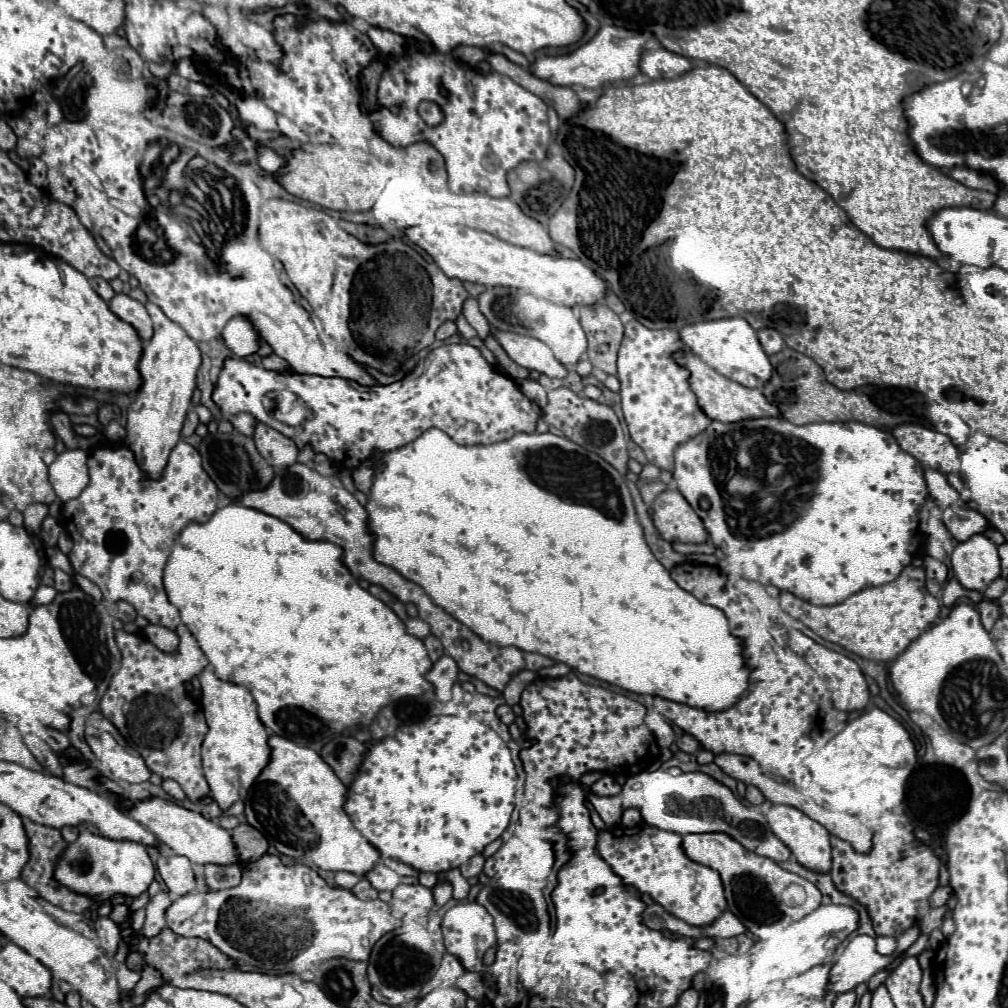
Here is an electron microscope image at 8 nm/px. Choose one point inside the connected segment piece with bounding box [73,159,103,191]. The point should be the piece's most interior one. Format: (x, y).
(85, 170)

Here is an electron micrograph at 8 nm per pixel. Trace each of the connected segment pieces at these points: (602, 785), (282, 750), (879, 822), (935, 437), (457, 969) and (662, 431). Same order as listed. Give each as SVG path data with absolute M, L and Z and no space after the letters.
M605 775L605 777L601 777L597 783L591 785L591 793L595 793L595 795L611 797L611 795L617 795L619 791L621 791L621 785L615 783L611 775Z
M271 737L271 761L263 769L263 773L257 777L255 785L251 787L247 799L245 799L245 817L247 823L253 825L257 831L261 831L267 841L283 855L289 855L297 861L311 861L319 869L327 871L347 871L359 877L365 877L381 859L379 851L353 827L351 819L343 811L343 803L347 797L347 787L339 781L335 771L309 747L295 745L289 739L283 737Z
M885 813L871 821L873 849L869 855L859 855L849 843L831 837L833 867L831 877L839 891L857 899L869 909L873 929L877 935L899 937L911 925L919 921L921 905L927 903L929 895L939 885L941 861L929 847L921 847L913 839L913 827L901 813Z
M917 423L897 425L891 433L899 441L899 447L911 453L923 467L943 475L959 471L959 449L947 435Z
M445 953L443 965L441 965L441 969L437 971L435 977L441 979L441 981L453 981L453 979L457 979L461 973L465 973L465 969L461 967L461 963L459 963L455 957L451 957L451 955Z
M629 321L625 325L625 337L623 337L623 343L621 343L621 349L619 349L619 359L617 359L617 369L619 369L617 377L621 381L621 391L619 393L621 393L623 417L625 417L625 423L629 427L629 435L643 449L649 463L657 465L659 469L667 469L667 471L673 469L673 451L675 451L675 447L679 443L699 435L711 423L711 419L707 419L705 413L699 409L697 399L689 389L689 383L687 383L689 371L679 367L671 359L671 353L679 351L681 347L683 347L681 339L675 331L671 331L671 329L653 331L653 329L643 327L639 321Z

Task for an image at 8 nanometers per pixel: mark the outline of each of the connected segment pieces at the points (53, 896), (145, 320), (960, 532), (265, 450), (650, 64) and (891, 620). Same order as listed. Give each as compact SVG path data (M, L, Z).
M25 821L25 829L27 829L27 837L29 837L29 853L31 853L31 859L27 861L27 865L25 865L23 873L21 873L21 879L23 879L31 889L35 889L43 899L47 899L51 905L61 907L61 909L65 909L65 911L73 911L73 913L83 913L83 911L91 905L89 897L77 895L77 893L65 889L63 885L59 885L59 883L53 879L55 863L57 863L61 851L67 847L67 843L63 841L59 829L45 827L45 825L39 825L39 823L33 823L33 821Z
M119 293L119 295L115 295L115 297L111 299L109 307L111 307L111 311L113 311L119 319L123 319L125 323L129 323L129 325L137 331L137 335L139 335L141 341L149 341L149 339L153 337L151 317L149 317L149 313L145 311L145 307L143 307L139 301L131 299L131 297L125 295L125 293Z
M953 505L953 507L945 509L943 523L947 525L947 529L951 531L951 535L957 541L967 541L975 533L985 533L987 529L993 527L981 513L977 513L973 509L959 507L959 505Z
M257 423L253 439L255 439L259 453L271 467L289 467L297 461L299 447L283 433L279 433L263 423Z
M655 49L641 55L639 69L649 79L675 79L691 69L691 61L665 49Z
M905 567L903 573L887 585L869 587L851 595L839 605L819 607L807 603L787 591L781 593L781 607L801 623L805 623L821 639L841 645L843 649L871 661L893 661L911 641L915 641L939 615L937 599L925 589L923 567Z

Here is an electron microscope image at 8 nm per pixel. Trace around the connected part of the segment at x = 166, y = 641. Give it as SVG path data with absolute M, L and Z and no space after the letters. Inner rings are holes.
M147 625L145 629L145 637L161 651L167 651L167 653L175 653L175 649L179 647L179 637L175 631L167 629L167 627L161 627L161 625Z

